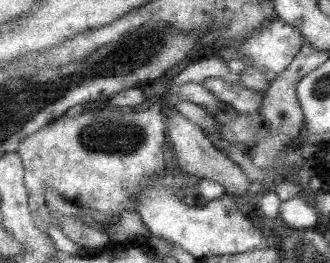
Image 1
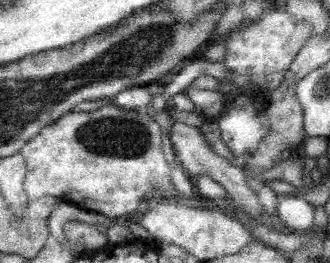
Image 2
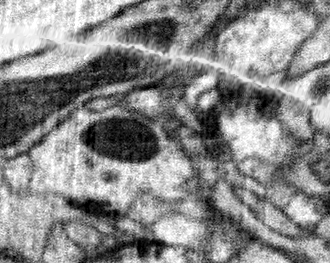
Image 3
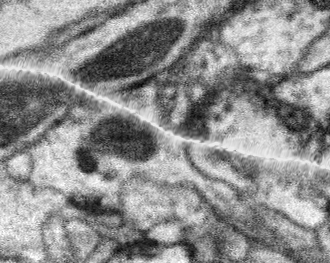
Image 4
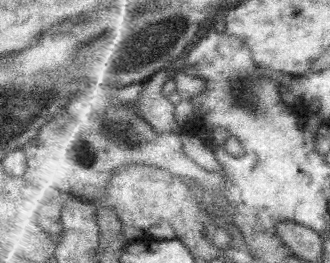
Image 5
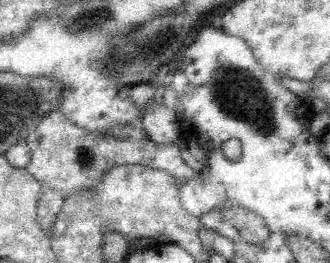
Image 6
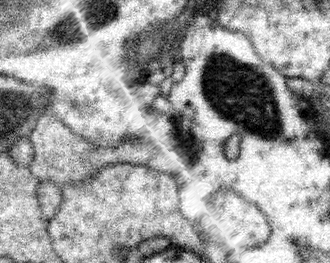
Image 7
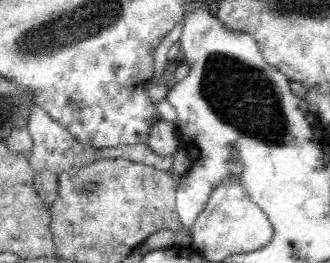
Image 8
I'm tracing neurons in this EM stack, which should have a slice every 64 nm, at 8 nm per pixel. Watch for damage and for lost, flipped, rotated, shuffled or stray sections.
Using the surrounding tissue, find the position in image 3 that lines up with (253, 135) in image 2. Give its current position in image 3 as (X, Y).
(258, 136)

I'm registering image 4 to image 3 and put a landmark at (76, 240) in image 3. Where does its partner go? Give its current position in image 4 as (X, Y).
(75, 240)

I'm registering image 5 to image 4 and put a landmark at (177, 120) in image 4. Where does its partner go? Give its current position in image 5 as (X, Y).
(183, 116)

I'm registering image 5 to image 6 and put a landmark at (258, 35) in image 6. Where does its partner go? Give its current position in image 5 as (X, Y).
(260, 31)

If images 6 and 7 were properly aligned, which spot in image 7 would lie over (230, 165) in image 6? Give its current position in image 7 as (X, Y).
(228, 162)

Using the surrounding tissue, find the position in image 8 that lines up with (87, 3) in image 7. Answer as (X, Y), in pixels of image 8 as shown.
(90, 5)

